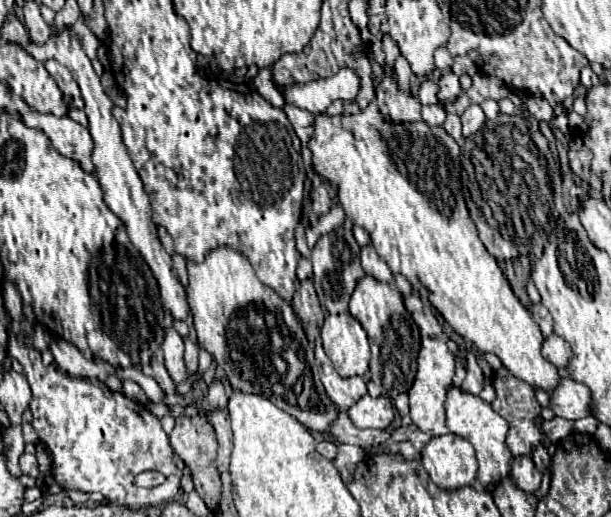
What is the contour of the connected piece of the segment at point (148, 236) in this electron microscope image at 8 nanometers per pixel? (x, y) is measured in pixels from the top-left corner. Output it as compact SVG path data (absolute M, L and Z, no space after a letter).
M64 28L58 36L52 36L44 46L42 52L46 54L46 58L54 58L60 64L64 64L68 70L72 70L74 80L78 82L80 90L82 90L82 100L84 100L84 112L88 116L88 130L92 134L94 140L94 150L92 150L92 162L94 162L94 176L104 192L104 202L108 204L108 208L124 222L126 232L130 242L138 248L138 252L142 254L142 258L148 262L150 270L154 272L154 276L158 278L160 284L160 298L166 310L172 312L174 320L184 320L184 316L188 314L188 302L186 302L186 294L182 284L178 282L174 270L172 270L172 260L166 254L166 250L162 248L162 244L158 242L158 234L156 234L156 224L152 222L152 208L150 208L150 198L144 192L142 180L132 164L132 158L122 142L122 132L120 132L120 124L118 120L112 116L112 100L106 96L104 86L100 84L98 74L94 72L88 56L84 54L80 40L72 34L70 28Z

